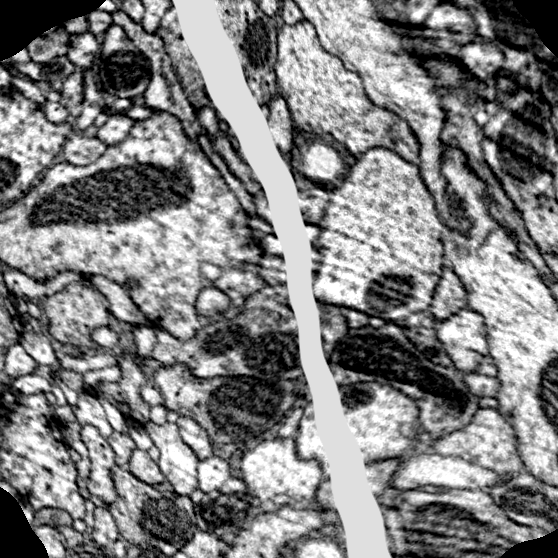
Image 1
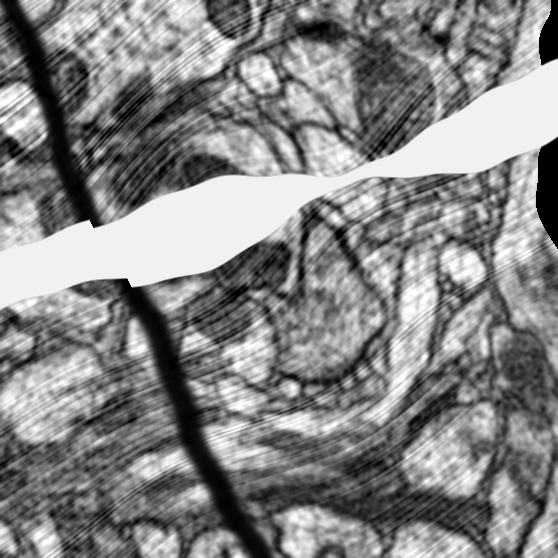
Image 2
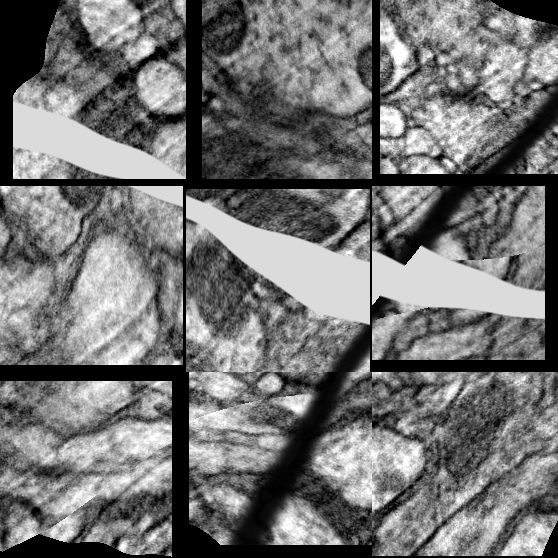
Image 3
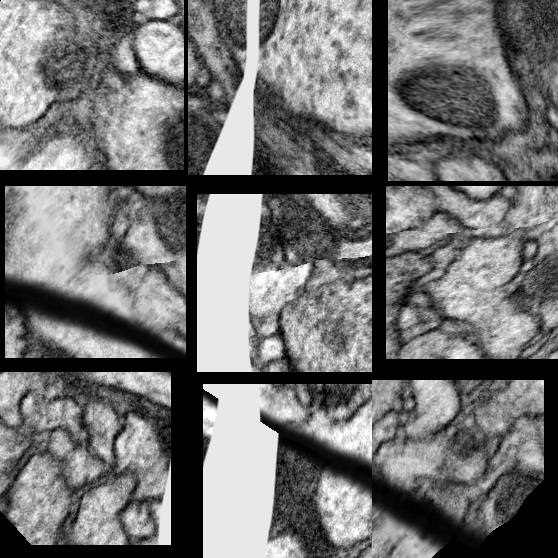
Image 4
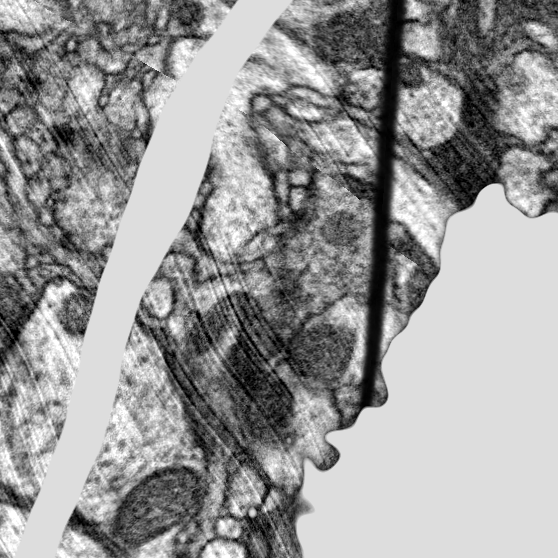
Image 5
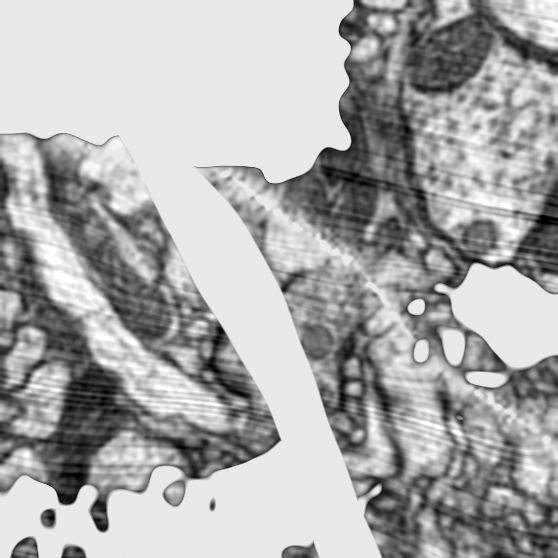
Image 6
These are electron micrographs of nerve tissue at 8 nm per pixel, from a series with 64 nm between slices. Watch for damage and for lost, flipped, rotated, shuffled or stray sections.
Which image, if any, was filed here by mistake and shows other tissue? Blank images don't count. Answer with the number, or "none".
1

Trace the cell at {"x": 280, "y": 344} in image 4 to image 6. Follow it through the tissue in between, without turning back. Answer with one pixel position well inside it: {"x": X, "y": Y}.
{"x": 198, "y": 330}

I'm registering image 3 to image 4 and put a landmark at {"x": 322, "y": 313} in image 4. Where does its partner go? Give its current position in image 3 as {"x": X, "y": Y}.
{"x": 297, "y": 347}

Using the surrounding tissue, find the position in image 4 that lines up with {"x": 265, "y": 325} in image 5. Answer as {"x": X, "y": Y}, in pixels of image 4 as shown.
{"x": 308, "y": 229}

